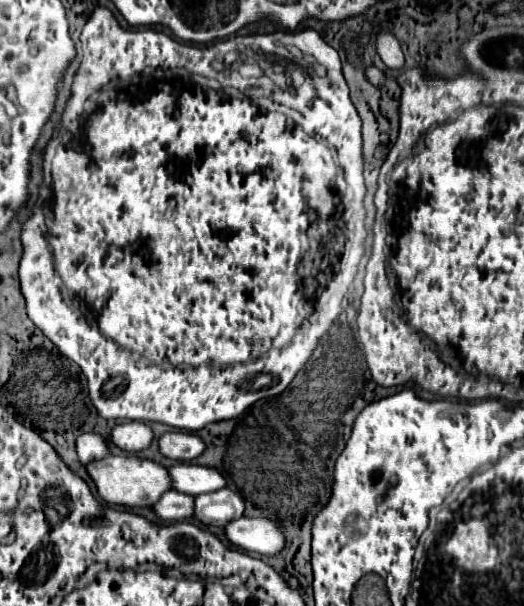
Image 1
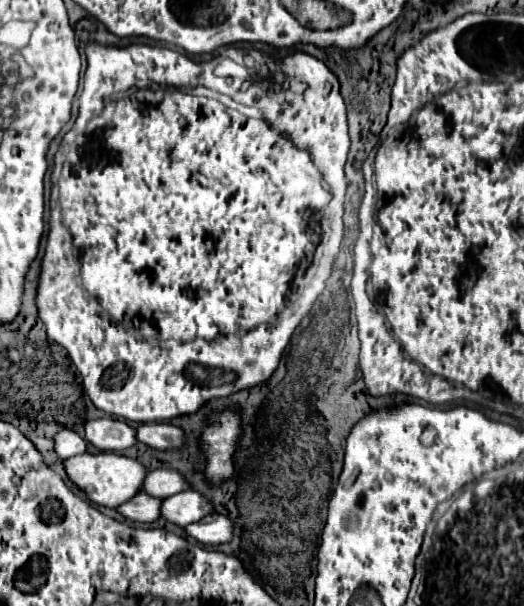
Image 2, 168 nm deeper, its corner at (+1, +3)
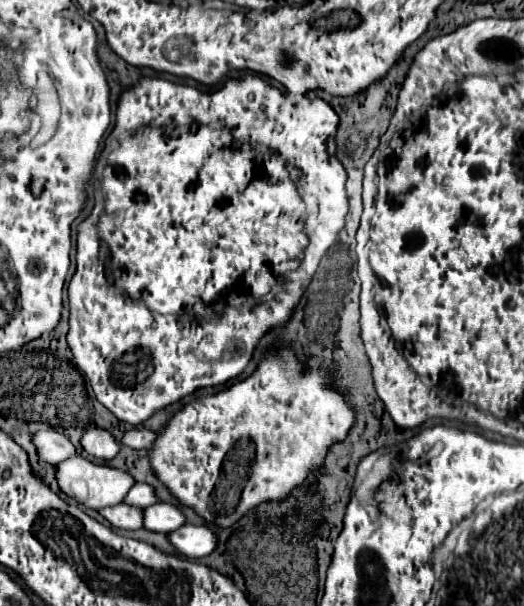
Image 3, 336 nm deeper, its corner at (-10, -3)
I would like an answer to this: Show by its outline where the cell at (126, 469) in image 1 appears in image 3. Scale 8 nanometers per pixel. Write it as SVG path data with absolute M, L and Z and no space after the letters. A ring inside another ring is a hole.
M75 456L75 458L69 458L69 460L61 462L57 466L55 476L57 476L59 488L67 496L75 498L77 502L81 502L83 506L93 508L93 510L101 510L101 508L107 508L107 506L121 504L123 496L127 496L127 492L135 484L133 476L127 470L119 470L119 468L113 468L113 466L105 466L105 464L95 464L87 458L81 458L81 456Z

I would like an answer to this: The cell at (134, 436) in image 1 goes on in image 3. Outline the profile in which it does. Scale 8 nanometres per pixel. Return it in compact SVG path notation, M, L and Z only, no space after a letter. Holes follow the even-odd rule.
M91 428L91 430L87 430L87 432L83 434L83 438L81 438L81 446L83 446L91 456L101 458L101 460L111 460L111 458L115 458L115 456L119 454L119 450L121 450L119 440L117 440L111 432L107 432L107 430L103 430L103 428Z

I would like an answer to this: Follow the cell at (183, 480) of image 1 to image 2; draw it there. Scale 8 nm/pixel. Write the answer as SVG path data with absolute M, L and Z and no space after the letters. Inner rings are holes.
M152 470L146 474L142 482L142 490L154 498L168 498L176 492L186 490L188 484L182 480L182 476L176 470Z

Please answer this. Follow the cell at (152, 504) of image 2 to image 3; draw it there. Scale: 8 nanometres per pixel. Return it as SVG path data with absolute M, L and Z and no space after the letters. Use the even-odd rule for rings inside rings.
M119 504L119 506L111 506L111 508L103 508L101 516L105 516L115 528L123 528L123 530L143 528L143 510L131 508L131 504Z

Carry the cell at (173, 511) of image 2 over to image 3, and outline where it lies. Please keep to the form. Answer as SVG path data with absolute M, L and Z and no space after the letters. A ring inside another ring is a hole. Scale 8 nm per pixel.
M159 502L159 504L145 508L145 528L147 530L171 534L175 532L175 528L181 528L185 522L187 518L179 506Z

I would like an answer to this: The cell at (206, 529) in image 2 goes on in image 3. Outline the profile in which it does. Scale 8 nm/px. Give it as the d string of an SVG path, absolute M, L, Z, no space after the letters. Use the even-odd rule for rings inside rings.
M185 524L179 530L171 532L169 540L173 542L179 554L189 556L189 558L209 556L217 548L217 536L207 526Z

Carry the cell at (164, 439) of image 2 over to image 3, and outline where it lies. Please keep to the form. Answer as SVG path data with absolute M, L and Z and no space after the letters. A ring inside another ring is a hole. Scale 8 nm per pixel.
M133 428L133 430L125 432L121 442L133 450L145 450L145 448L151 448L155 438L157 438L157 434L147 428Z

